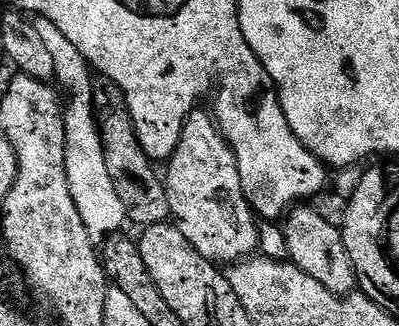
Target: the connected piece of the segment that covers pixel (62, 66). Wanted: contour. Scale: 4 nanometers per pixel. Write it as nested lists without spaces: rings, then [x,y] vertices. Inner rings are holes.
[[[35,17],[33,24],[42,43],[47,46],[48,53],[52,55],[57,85],[70,93],[70,99],[65,99],[64,102],[68,188],[80,212],[80,220],[86,225],[86,231],[95,239],[101,240],[108,234],[119,233],[125,227],[122,225],[127,225],[128,219],[124,212],[124,204],[120,204],[120,196],[112,184],[112,176],[108,176],[108,164],[104,160],[100,118],[97,113],[94,115],[95,75],[86,57],[76,48],[76,44],[72,44],[72,40],[68,40],[68,36],[64,36],[64,32],[60,32],[60,28],[52,24],[52,20]]]

